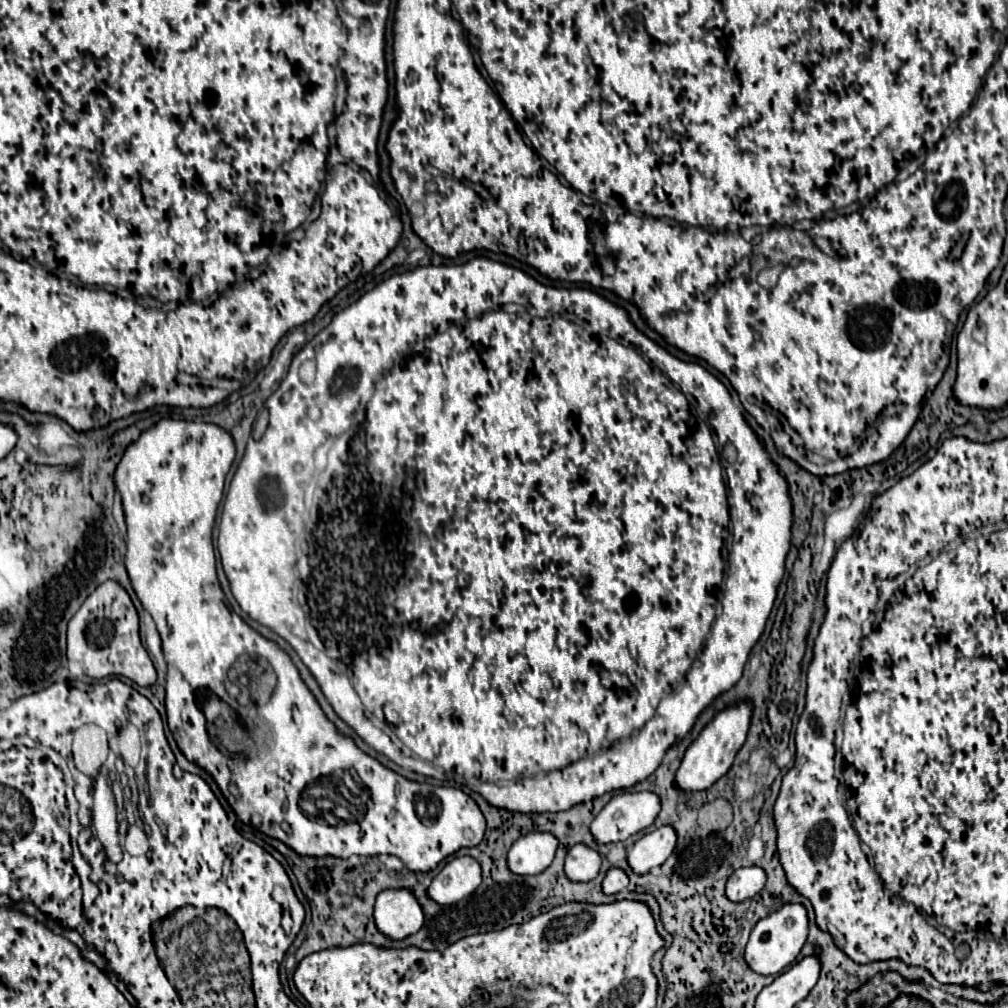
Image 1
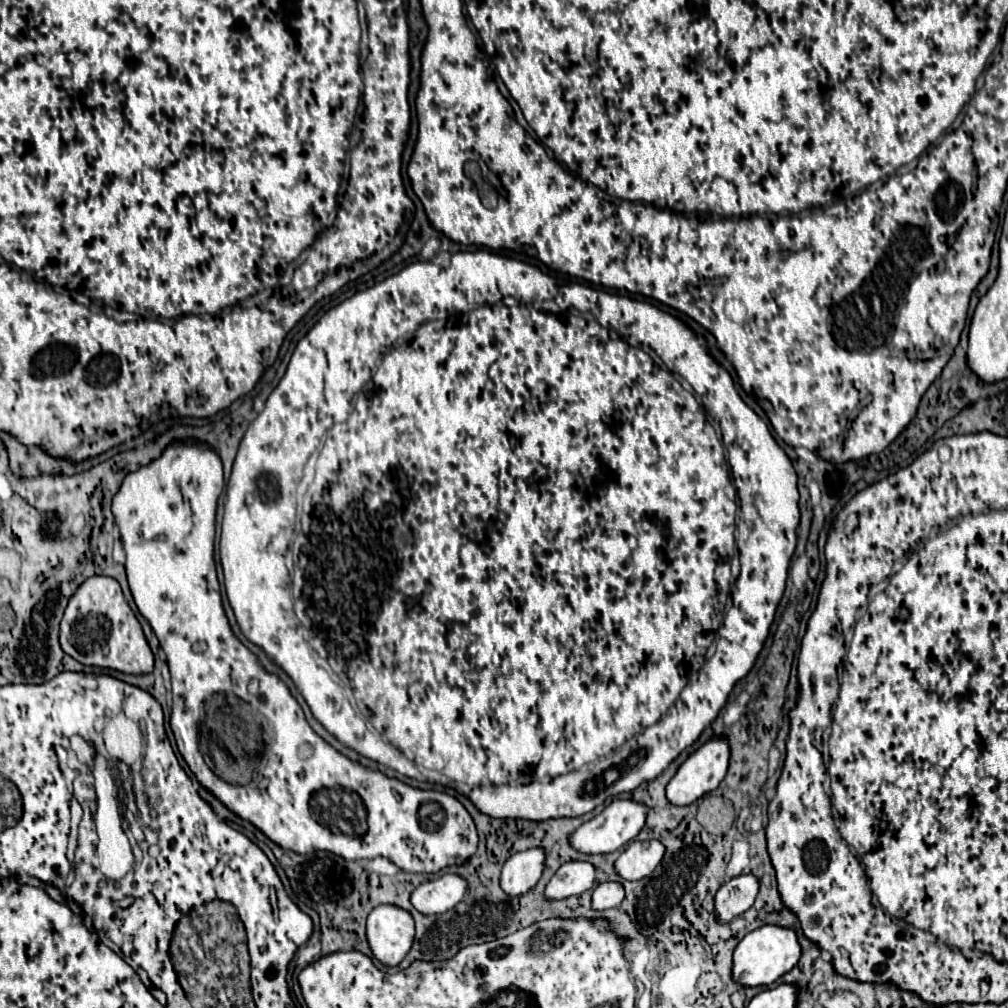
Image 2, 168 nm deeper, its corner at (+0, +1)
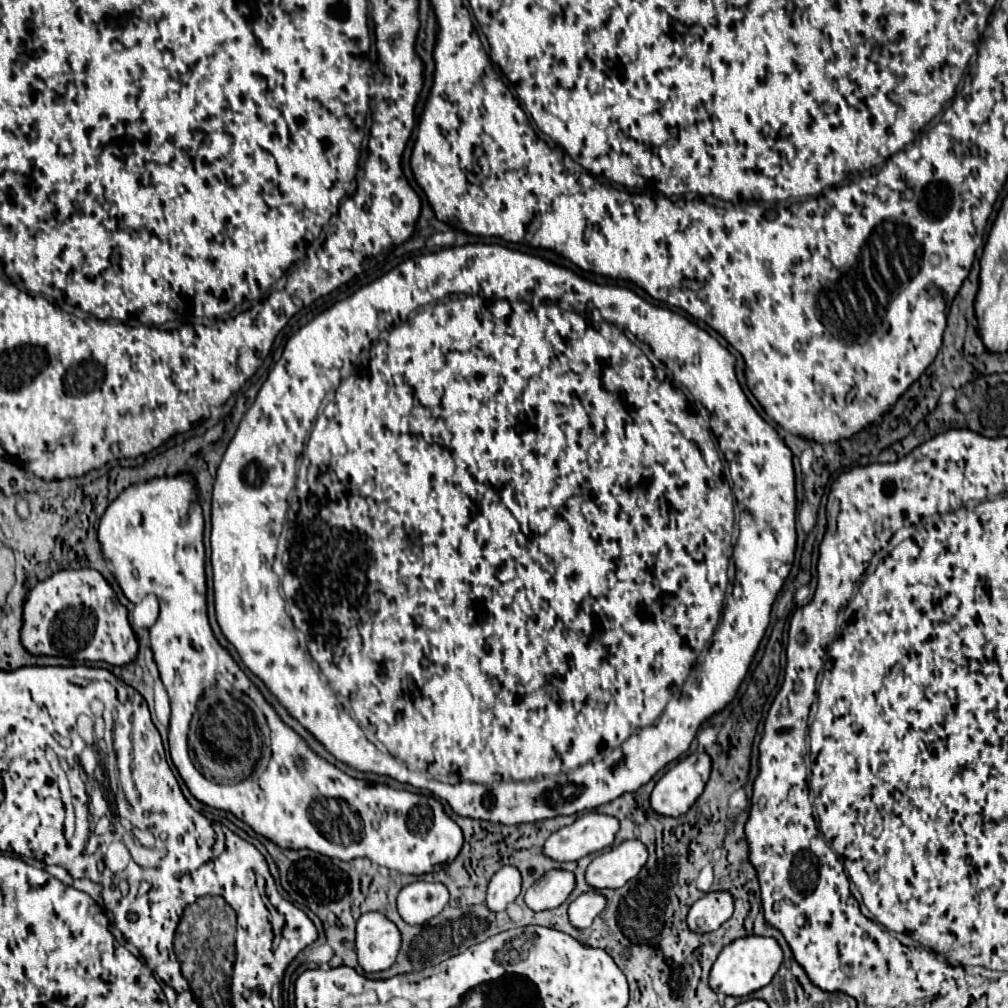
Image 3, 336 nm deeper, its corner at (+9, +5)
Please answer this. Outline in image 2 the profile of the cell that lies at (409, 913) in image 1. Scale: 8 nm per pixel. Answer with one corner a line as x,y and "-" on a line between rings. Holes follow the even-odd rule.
380,905
368,915
366,937
374,957
386,967
396,967
414,941
412,915
394,905

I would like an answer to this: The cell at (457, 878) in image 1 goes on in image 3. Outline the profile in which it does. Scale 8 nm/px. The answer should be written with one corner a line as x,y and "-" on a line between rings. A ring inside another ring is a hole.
415,881
405,885
397,897
397,909
403,921
419,925
439,915
449,901
449,891
443,883

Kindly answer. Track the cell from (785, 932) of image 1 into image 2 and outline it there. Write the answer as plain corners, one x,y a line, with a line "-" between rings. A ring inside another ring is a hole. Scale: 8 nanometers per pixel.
764,925
752,933
748,933
738,947
734,949
734,965
732,977
742,987
760,987
772,985
784,973
788,973
800,959
800,945
796,933
792,929
784,929
778,925

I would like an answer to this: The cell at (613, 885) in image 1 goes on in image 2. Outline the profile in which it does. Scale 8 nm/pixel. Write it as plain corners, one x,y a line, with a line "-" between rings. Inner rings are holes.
602,881
592,893
592,909
594,911
612,909
612,907
618,907
622,903
622,899
624,899
624,889
620,883

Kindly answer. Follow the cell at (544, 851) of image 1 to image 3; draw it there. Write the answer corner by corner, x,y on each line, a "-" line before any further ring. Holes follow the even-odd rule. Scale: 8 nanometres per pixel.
513,865
501,867
489,881
487,889
487,907
491,911
503,911
513,903
521,891
521,871

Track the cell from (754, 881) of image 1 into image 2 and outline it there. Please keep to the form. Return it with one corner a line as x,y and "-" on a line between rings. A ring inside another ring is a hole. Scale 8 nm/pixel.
738,875
726,881
716,897
714,897
714,911
718,923
730,923
734,917
748,911
758,893
758,879
752,875

